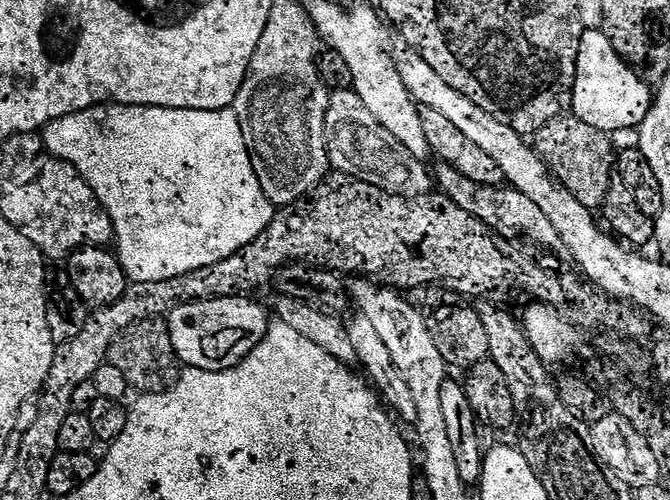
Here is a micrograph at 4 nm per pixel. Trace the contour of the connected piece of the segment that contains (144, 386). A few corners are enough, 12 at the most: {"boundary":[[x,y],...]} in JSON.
{"boundary":[[163,317],[129,324],[107,363],[141,395],[168,392],[180,363]]}

